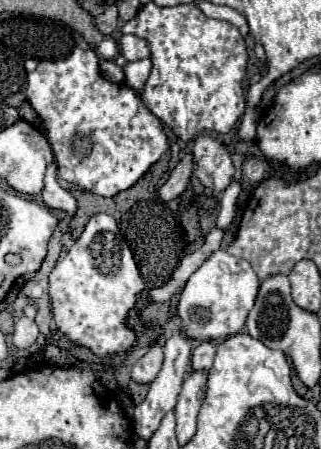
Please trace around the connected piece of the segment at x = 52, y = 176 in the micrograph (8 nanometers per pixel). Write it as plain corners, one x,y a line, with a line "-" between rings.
51,164
47,168
44,178
42,199
44,203
48,203
50,209
74,213
74,211
76,211
76,199
74,199
66,189
62,189
56,182
56,171
56,166
54,164

